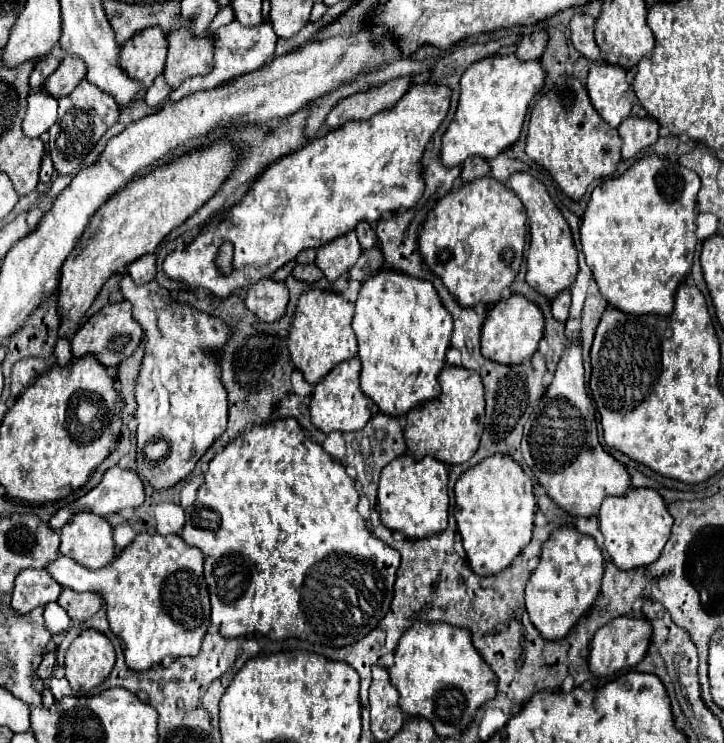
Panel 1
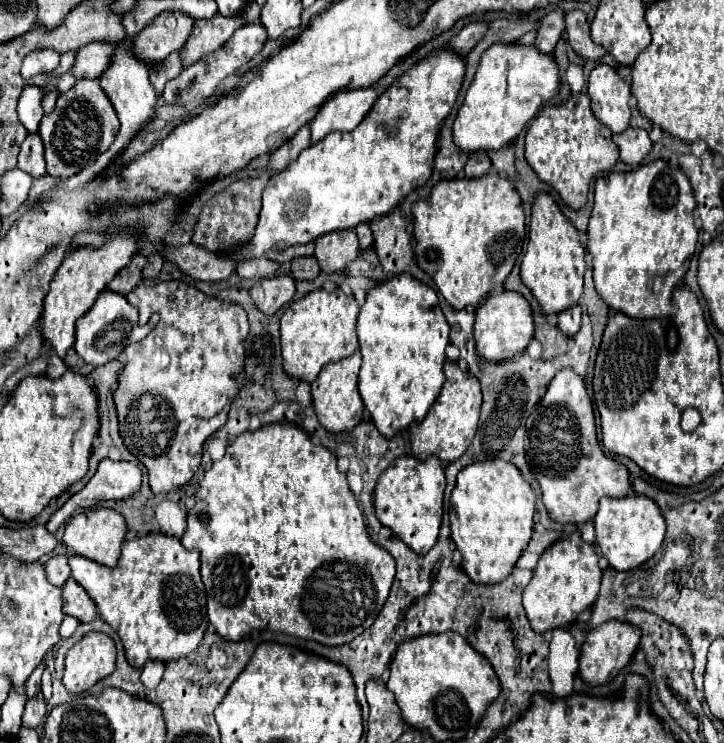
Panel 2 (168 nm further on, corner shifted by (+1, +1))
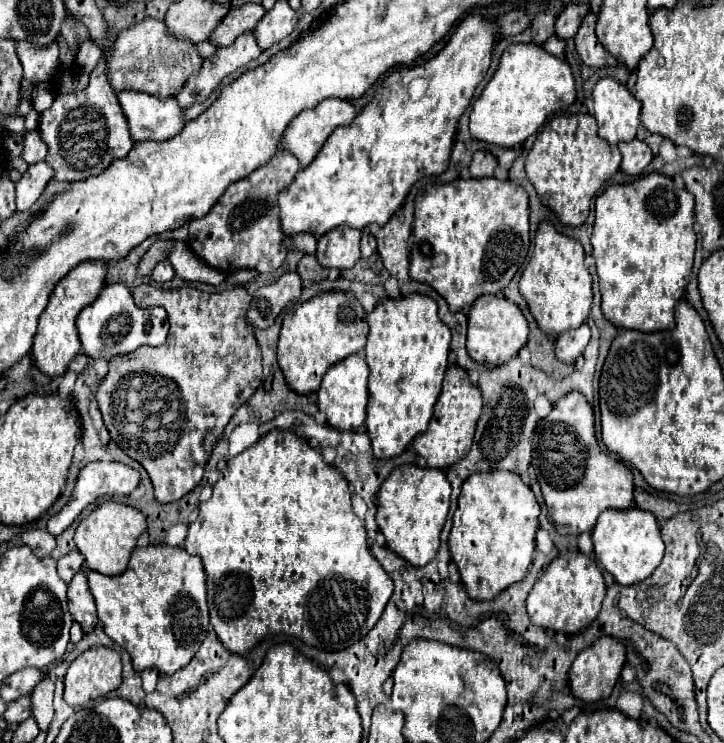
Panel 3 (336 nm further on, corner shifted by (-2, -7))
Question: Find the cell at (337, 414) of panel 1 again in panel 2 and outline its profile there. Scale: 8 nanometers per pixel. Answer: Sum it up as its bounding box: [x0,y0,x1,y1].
[311,352,363,432]

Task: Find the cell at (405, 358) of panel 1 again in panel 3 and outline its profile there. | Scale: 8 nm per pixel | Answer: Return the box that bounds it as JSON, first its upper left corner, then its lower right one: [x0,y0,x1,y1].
[366,294,450,458]

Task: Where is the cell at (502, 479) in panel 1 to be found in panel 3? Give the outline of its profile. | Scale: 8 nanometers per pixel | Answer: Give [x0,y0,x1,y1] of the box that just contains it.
[448,472,540,600]

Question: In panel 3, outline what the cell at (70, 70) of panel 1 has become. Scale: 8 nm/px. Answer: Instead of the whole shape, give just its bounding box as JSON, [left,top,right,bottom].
[104,18,204,98]

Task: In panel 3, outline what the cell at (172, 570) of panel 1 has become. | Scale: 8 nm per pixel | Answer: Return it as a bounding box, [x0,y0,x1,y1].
[86,544,210,676]

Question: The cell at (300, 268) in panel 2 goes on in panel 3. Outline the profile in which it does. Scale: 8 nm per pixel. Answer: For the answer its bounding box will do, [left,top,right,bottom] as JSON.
[296,254,328,286]

